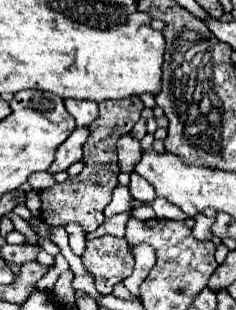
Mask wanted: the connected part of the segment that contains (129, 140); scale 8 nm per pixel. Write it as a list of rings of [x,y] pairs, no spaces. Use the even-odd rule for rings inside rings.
[[[130,134],[122,136],[118,140],[118,158],[120,158],[120,170],[122,172],[134,172],[134,166],[138,164],[138,160],[142,158],[142,150],[140,150],[140,142],[134,140]]]

